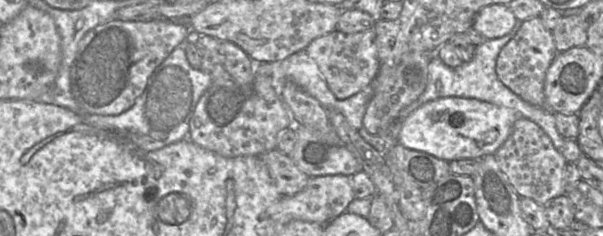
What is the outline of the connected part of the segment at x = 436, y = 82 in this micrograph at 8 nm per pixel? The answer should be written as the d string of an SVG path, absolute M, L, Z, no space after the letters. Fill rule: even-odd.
M518 20L514 28L507 35L496 39L487 39L481 45L476 46L472 60L463 62L456 68L448 67L436 54L432 55L428 65L428 83L424 92L417 100L405 107L399 113L397 119L390 126L389 140L385 141L396 141L403 121L425 103L445 97L462 97L477 99L516 110L521 117L527 118L538 124L550 137L553 145L560 151L566 139L556 128L555 113L547 107L534 106L524 101L507 88L499 80L496 74L496 61L501 49L517 34L522 23L523 21Z

